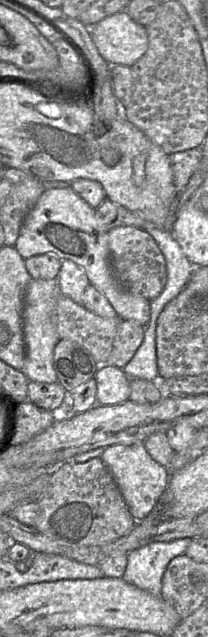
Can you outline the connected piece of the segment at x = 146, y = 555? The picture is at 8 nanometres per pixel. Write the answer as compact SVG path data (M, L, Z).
M191 538L152 542L129 552L122 578L142 590L160 596L162 579L169 562L184 554L190 542Z

